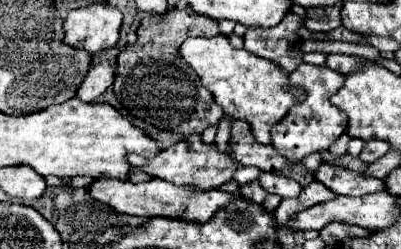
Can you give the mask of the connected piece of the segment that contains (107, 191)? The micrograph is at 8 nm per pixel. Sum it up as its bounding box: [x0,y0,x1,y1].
[89,178,235,222]

